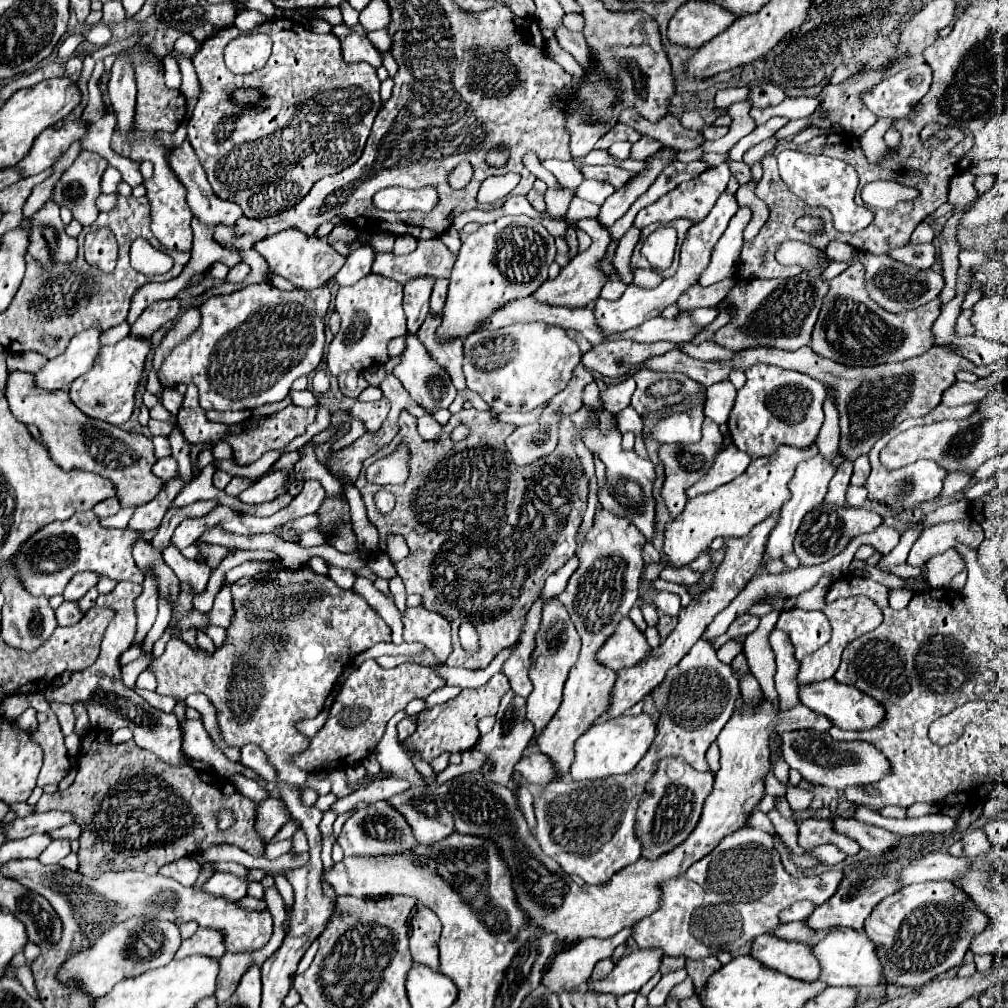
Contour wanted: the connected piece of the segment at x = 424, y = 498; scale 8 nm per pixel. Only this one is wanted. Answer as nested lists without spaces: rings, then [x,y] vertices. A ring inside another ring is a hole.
[[[463,409],[455,415],[451,415],[449,423],[443,425],[441,435],[435,441],[421,439],[417,431],[417,417],[411,413],[401,411],[399,415],[399,431],[393,440],[383,449],[369,457],[363,463],[363,471],[359,473],[355,487],[361,491],[369,521],[379,529],[381,535],[381,549],[385,549],[385,537],[389,533],[399,533],[407,539],[407,545],[411,553],[395,565],[399,571],[405,591],[423,595],[423,605],[445,619],[449,619],[451,633],[453,633],[453,653],[445,661],[449,667],[463,667],[463,669],[483,669],[489,665],[495,653],[499,653],[503,647],[509,647],[517,643],[521,635],[521,627],[525,625],[525,615],[529,607],[539,599],[545,579],[561,569],[577,551],[577,529],[583,519],[583,511],[587,507],[587,495],[589,495],[589,479],[581,467],[581,459],[573,451],[572,437],[576,429],[567,415],[561,415],[559,423],[559,443],[557,449],[541,457],[539,461],[517,467],[511,457],[505,451],[505,439],[509,433],[515,431],[515,425],[499,421],[493,411],[477,411],[477,409]],[[465,423],[471,429],[471,435],[461,443],[449,441],[449,431]],[[405,441],[411,447],[411,461],[409,461],[409,479],[403,485],[373,485],[365,479],[365,469],[382,458],[385,452],[393,452],[393,449]],[[373,489],[385,489],[395,495],[395,509],[385,517],[377,517],[375,503],[373,503]],[[471,623],[479,633],[481,649],[473,657],[461,657],[461,645],[459,645],[459,625]]]

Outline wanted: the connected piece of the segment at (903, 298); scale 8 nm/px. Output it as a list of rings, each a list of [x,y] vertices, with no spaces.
[[[859,253],[857,259],[863,263],[865,267],[865,289],[869,293],[869,297],[883,307],[889,313],[903,313],[903,311],[911,311],[917,309],[929,301],[933,301],[941,289],[943,289],[943,277],[939,273],[935,273],[933,269],[927,271],[919,271],[913,269],[901,261],[895,261],[889,255],[873,255],[873,253]]]

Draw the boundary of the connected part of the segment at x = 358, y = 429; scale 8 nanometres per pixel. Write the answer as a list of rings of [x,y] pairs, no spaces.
[[[351,419],[351,429],[349,429],[349,433],[343,437],[343,439],[339,439],[335,445],[333,445],[333,449],[337,451],[337,449],[341,449],[341,447],[347,447],[347,445],[351,445],[357,437],[361,437],[365,433],[365,425],[363,425],[363,421],[361,419]]]

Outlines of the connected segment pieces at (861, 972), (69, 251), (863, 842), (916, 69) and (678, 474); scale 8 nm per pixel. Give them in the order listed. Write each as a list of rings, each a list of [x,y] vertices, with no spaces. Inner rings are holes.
[[[833,931],[823,941],[813,947],[819,963],[821,975],[819,979],[827,985],[849,985],[849,987],[883,987],[885,977],[881,973],[881,961],[877,959],[877,951],[873,941],[865,935],[865,931]]]
[[[47,201],[47,205],[27,223],[31,229],[31,243],[27,251],[41,261],[47,271],[51,271],[55,263],[71,263],[77,257],[77,239],[65,233],[57,203]]]
[[[835,817],[835,819],[831,819],[831,825],[833,825],[833,831],[837,831],[839,835],[855,839],[863,849],[867,849],[869,853],[873,853],[877,857],[881,857],[883,851],[891,849],[899,841],[899,837],[895,833],[881,829],[881,827],[865,825],[853,817],[849,817],[849,819]]]
[[[915,63],[901,69],[899,73],[883,79],[871,89],[863,103],[877,117],[889,117],[891,121],[907,119],[931,87],[931,67],[927,63]]]
[[[705,417],[703,423],[703,437],[699,443],[693,445],[663,445],[659,449],[659,459],[665,465],[665,483],[663,483],[663,499],[665,505],[669,507],[671,515],[677,517],[681,515],[681,511],[685,509],[685,503],[689,501],[689,497],[685,495],[685,491],[697,483],[697,479],[701,479],[701,475],[705,475],[705,471],[709,471],[709,467],[713,465],[713,459],[717,457],[719,449],[723,445],[723,435],[719,431],[719,425],[713,423],[713,419]]]

